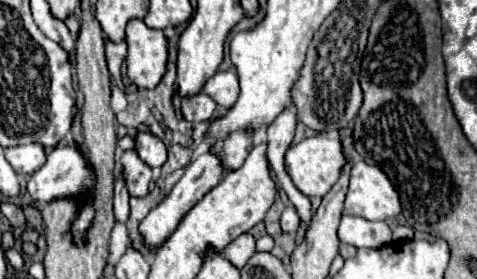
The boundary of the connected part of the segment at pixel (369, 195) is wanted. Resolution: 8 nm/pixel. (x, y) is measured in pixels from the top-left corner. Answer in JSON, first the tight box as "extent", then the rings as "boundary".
{"extent":[344,160,402,220],"boundary":[[[364,160],[356,162],[350,172],[350,188],[344,202],[344,214],[368,220],[386,220],[402,212],[400,196],[388,176]]]}

